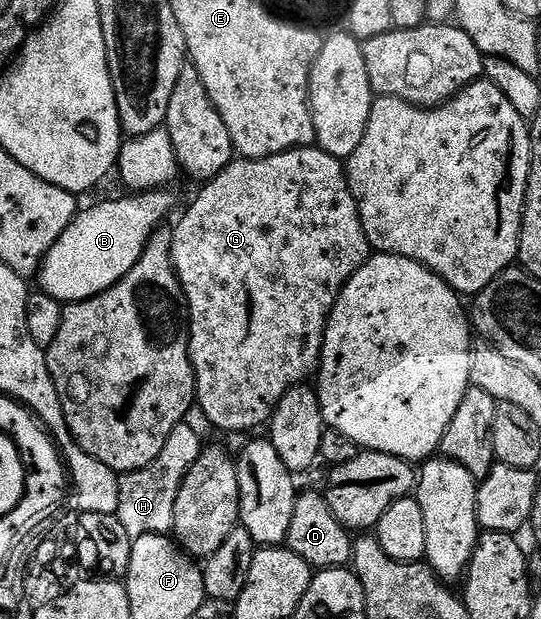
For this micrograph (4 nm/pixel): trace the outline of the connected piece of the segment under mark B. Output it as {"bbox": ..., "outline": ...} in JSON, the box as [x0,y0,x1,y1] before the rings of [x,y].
{"bbox":[37,189,175,304],"outline":[[[166,189],[140,193],[138,196],[127,196],[120,202],[99,202],[88,210],[80,209],[72,223],[44,256],[42,266],[37,273],[42,293],[53,296],[59,302],[70,304],[84,302],[109,288],[113,288],[141,260],[145,248],[151,243],[157,231],[164,225],[167,213],[175,206],[175,198]]]}

